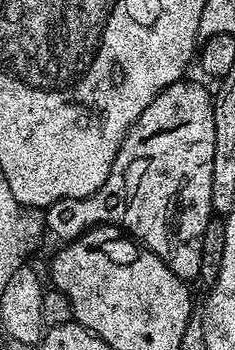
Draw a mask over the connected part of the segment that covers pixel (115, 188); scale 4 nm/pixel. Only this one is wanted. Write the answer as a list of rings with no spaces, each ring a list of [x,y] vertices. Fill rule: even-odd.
[[[179,81],[168,85],[163,91],[154,98],[152,105],[148,105],[148,109],[144,109],[144,113],[140,113],[140,117],[130,127],[129,133],[124,137],[124,141],[120,145],[120,149],[116,153],[116,157],[112,161],[112,169],[108,173],[108,177],[104,181],[104,185],[100,185],[100,189],[96,189],[96,193],[92,193],[88,199],[61,199],[56,201],[50,207],[45,208],[44,227],[47,232],[50,231],[56,238],[62,239],[63,244],[72,243],[83,235],[85,231],[100,226],[107,226],[117,229],[119,232],[125,233],[127,236],[133,237],[142,246],[148,248],[156,257],[160,257],[168,265],[168,269],[172,269],[172,273],[176,273],[176,277],[180,277],[183,281],[197,280],[202,274],[202,238],[206,232],[206,226],[210,224],[212,218],[212,193],[214,192],[214,182],[212,181],[212,157],[214,156],[214,146],[216,145],[216,129],[214,128],[214,101],[212,91],[205,87],[202,83],[186,83],[187,81]]]

